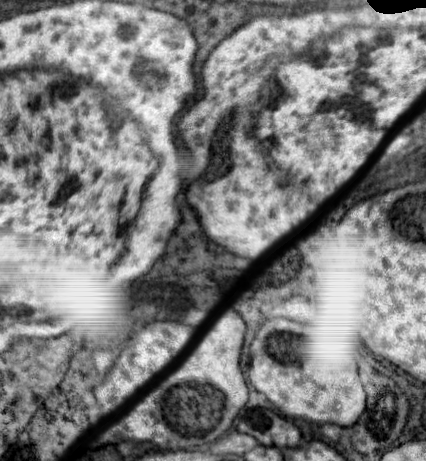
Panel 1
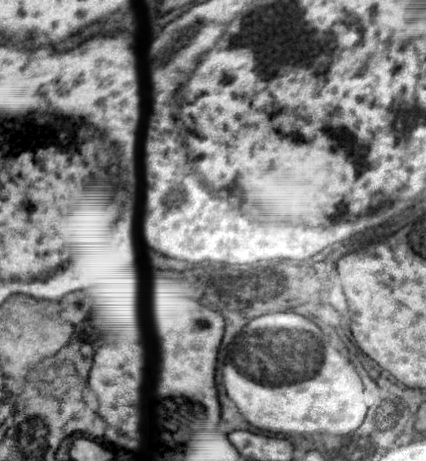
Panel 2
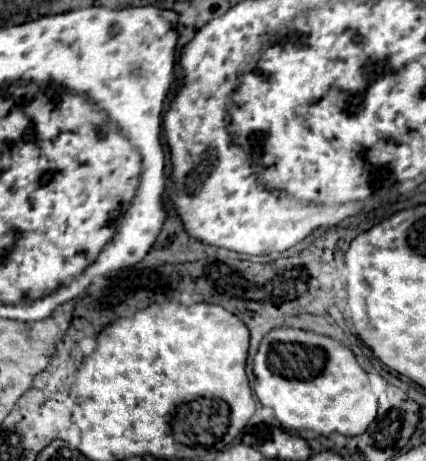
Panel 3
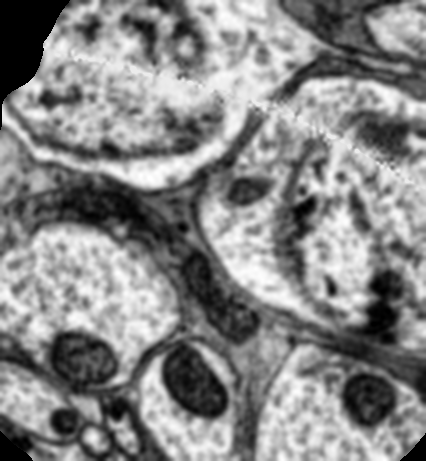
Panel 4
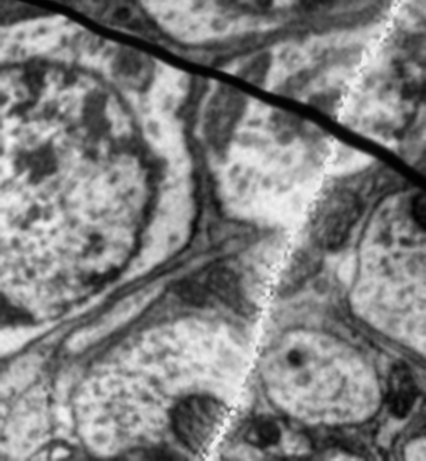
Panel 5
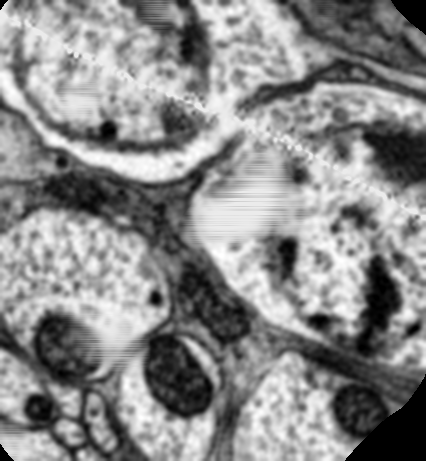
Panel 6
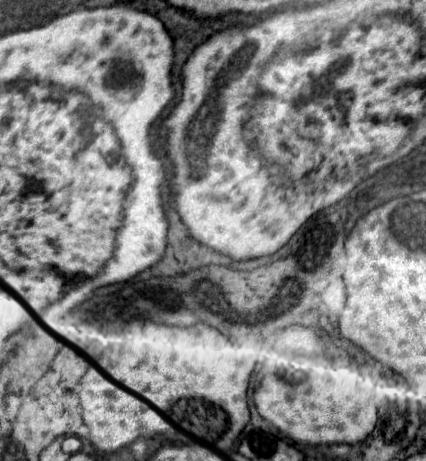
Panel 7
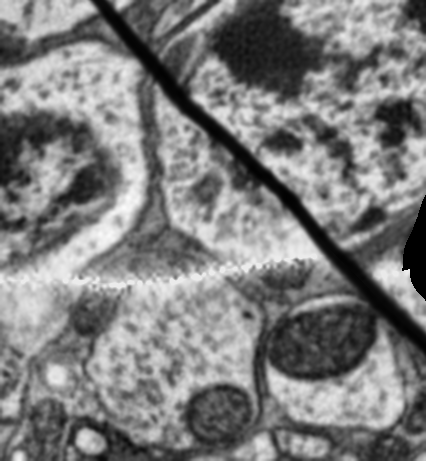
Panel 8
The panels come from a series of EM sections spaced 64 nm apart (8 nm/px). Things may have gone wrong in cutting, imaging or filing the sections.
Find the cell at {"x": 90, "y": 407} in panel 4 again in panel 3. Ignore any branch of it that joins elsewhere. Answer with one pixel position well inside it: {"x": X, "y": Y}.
{"x": 238, "y": 455}

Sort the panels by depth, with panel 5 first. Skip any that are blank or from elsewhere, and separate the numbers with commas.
5, 7, 1, 3, 4, 6, 2, 8

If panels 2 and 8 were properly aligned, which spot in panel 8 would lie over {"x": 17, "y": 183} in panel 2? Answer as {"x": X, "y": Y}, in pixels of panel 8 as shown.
{"x": 15, "y": 178}

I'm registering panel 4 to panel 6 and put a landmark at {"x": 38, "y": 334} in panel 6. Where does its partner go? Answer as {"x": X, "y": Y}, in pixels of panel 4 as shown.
{"x": 53, "y": 351}

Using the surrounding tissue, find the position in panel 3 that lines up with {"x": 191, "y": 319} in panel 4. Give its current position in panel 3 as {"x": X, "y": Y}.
{"x": 251, "y": 314}

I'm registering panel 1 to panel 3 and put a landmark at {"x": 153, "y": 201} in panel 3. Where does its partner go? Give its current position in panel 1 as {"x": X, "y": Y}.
{"x": 157, "y": 202}

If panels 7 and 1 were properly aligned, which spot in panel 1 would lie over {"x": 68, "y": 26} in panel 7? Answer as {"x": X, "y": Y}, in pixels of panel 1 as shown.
{"x": 85, "y": 11}

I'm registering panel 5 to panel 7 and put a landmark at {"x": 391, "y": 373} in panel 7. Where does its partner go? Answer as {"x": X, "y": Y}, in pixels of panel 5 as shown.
{"x": 404, "y": 353}

